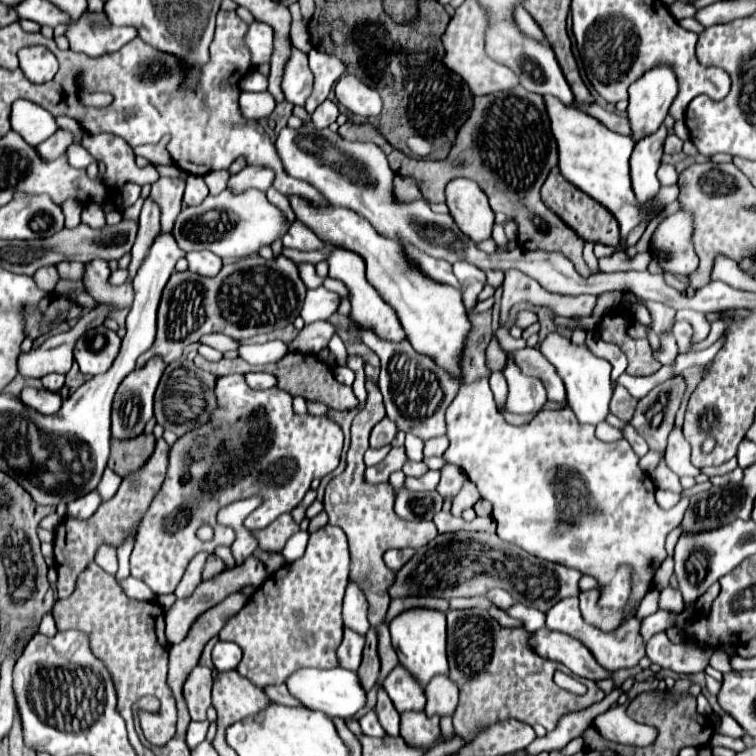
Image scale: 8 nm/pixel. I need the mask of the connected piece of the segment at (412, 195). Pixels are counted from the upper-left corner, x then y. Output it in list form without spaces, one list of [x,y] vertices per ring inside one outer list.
[[[396,175],[396,179],[394,179],[394,193],[396,193],[396,197],[402,199],[402,201],[422,199],[418,185],[416,185],[410,177],[402,177],[402,175]]]

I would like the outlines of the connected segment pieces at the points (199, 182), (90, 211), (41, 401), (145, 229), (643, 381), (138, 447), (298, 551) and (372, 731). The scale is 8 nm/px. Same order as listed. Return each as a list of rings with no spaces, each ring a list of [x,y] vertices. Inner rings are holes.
[[[188,175],[184,201],[186,205],[200,205],[208,197],[208,187],[200,175]]]
[[[94,202],[84,204],[81,221],[90,227],[103,227],[106,224],[103,210]]]
[[[24,387],[22,393],[20,393],[20,399],[22,399],[24,405],[36,409],[38,413],[48,413],[48,415],[58,411],[60,405],[62,405],[60,393],[54,393],[54,391],[48,391],[48,389]]]
[[[146,199],[142,213],[140,213],[138,237],[136,237],[136,243],[130,251],[132,261],[128,265],[128,283],[134,279],[136,271],[140,269],[140,263],[144,261],[144,255],[148,253],[148,247],[152,245],[152,239],[156,239],[158,231],[160,231],[160,209],[152,199]]]
[[[662,367],[660,371],[656,371],[654,375],[648,375],[648,377],[632,377],[632,375],[622,373],[622,375],[614,381],[614,385],[622,385],[632,397],[640,399],[640,397],[644,397],[646,393],[650,393],[658,383],[666,381],[668,377],[670,377],[670,369],[668,369],[668,367]]]
[[[148,433],[130,441],[112,439],[112,455],[108,459],[108,467],[116,471],[120,477],[126,477],[152,455],[154,443],[156,443],[154,435],[148,435]]]
[[[298,531],[296,535],[292,535],[284,549],[282,549],[282,555],[286,557],[286,563],[292,563],[296,559],[300,559],[304,555],[304,549],[306,549],[306,543],[308,543],[308,531]]]
[[[374,711],[366,713],[366,715],[360,719],[360,727],[362,727],[362,731],[364,731],[366,735],[370,735],[370,737],[384,737],[384,735],[386,735],[386,731],[380,727],[378,717],[376,717]]]

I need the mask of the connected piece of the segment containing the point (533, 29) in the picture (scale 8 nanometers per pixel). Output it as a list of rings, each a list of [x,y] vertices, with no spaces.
[[[518,5],[518,7],[516,7],[514,15],[522,32],[539,42],[542,42],[545,39],[545,36],[538,24],[522,5]]]

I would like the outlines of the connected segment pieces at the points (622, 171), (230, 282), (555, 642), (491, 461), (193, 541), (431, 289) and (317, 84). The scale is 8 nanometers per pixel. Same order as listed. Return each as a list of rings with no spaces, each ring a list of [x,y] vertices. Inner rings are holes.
[[[542,95],[542,99],[548,111],[548,117],[550,117],[552,135],[558,145],[558,167],[562,175],[572,185],[576,185],[578,189],[582,189],[584,193],[600,201],[608,211],[612,211],[612,215],[620,223],[620,233],[628,235],[642,221],[642,217],[650,211],[650,203],[646,207],[640,207],[636,203],[634,191],[630,187],[630,163],[628,161],[634,149],[632,139],[606,129],[598,119],[590,117],[588,113],[576,107],[568,107],[560,103],[560,99],[552,95]]]
[[[260,255],[244,257],[224,265],[216,277],[200,277],[190,271],[174,271],[164,287],[158,307],[158,331],[152,347],[140,355],[136,367],[142,367],[150,357],[162,355],[164,363],[182,357],[184,347],[200,341],[202,335],[222,333],[232,339],[248,339],[260,333],[284,329],[294,323],[304,303],[306,285],[298,275],[298,267],[288,257],[266,261]]]
[[[540,629],[530,633],[528,643],[532,643],[532,649],[538,655],[544,655],[544,659],[552,659],[566,665],[578,677],[586,677],[592,681],[610,677],[610,673],[596,663],[592,653],[588,653],[588,649],[580,641],[566,633]]]
[[[478,379],[476,383],[462,383],[456,399],[446,411],[446,423],[448,423],[448,439],[450,447],[444,453],[444,459],[458,465],[472,483],[476,483],[482,499],[490,501],[494,505],[494,521],[498,523],[498,537],[522,547],[524,551],[546,559],[560,563],[564,567],[578,569],[582,575],[590,575],[598,581],[594,589],[581,592],[579,608],[586,623],[602,629],[602,631],[614,631],[618,629],[624,619],[638,609],[642,597],[648,593],[652,585],[652,577],[658,569],[658,565],[666,559],[664,541],[666,535],[676,529],[684,517],[684,511],[688,507],[688,499],[680,499],[672,509],[658,507],[654,499],[654,481],[638,467],[638,455],[632,451],[630,443],[626,439],[618,439],[616,443],[604,443],[594,435],[594,427],[584,427],[578,423],[576,415],[572,415],[572,409],[560,409],[550,411],[548,429],[516,429],[510,423],[504,421],[504,417],[496,411],[496,403],[488,385],[488,379]],[[560,467],[568,467],[568,471],[580,471],[584,475],[584,483],[588,483],[588,491],[580,477],[576,473],[572,475],[560,475],[556,483],[556,495],[552,495],[552,479],[556,479],[556,471]],[[558,501],[558,511],[556,511]],[[568,503],[576,503],[576,517],[566,515],[562,509]],[[572,519],[580,519],[580,523],[572,525]],[[618,567],[630,567],[632,569],[632,599],[628,599],[628,607],[624,611],[612,611],[608,607],[598,607],[600,591],[612,581]]]
[[[244,375],[220,377],[220,379],[216,381],[216,403],[218,403],[216,415],[212,415],[212,419],[208,419],[208,423],[204,423],[204,427],[198,427],[196,431],[190,431],[188,435],[178,437],[178,439],[170,445],[170,455],[168,455],[168,459],[170,459],[170,461],[168,461],[168,477],[164,479],[164,487],[160,487],[160,495],[156,495],[156,499],[152,501],[152,507],[148,507],[148,511],[146,511],[142,523],[140,523],[140,529],[138,529],[138,533],[136,533],[136,543],[134,543],[134,549],[132,549],[132,555],[130,555],[130,575],[136,577],[136,579],[140,579],[140,581],[144,581],[156,595],[174,593],[176,585],[180,583],[180,579],[182,579],[182,575],[184,575],[186,565],[190,563],[190,559],[192,559],[196,553],[200,553],[200,551],[212,553],[214,547],[218,547],[218,545],[232,545],[232,543],[234,543],[234,529],[232,529],[232,527],[222,527],[222,525],[218,527],[218,523],[216,523],[216,513],[218,513],[224,505],[230,505],[232,501],[246,499],[246,497],[254,497],[254,495],[262,497],[260,507],[256,507],[254,513],[250,513],[250,515],[246,517],[244,527],[250,529],[250,531],[264,529],[264,527],[268,527],[278,515],[290,513],[290,511],[302,501],[302,497],[304,497],[304,493],[310,489],[310,483],[312,483],[314,477],[320,477],[320,479],[322,479],[324,475],[332,473],[332,471],[338,467],[338,463],[340,463],[342,441],[344,441],[344,435],[342,435],[340,425],[338,425],[332,417],[328,417],[328,415],[312,417],[312,415],[298,415],[298,413],[294,413],[294,409],[292,409],[292,395],[288,395],[286,391],[280,391],[278,387],[266,389],[266,391],[256,391],[256,389],[250,389],[250,387],[246,385]],[[204,523],[208,523],[208,525],[214,527],[214,539],[212,539],[212,541],[200,541],[200,539],[196,537],[196,529],[198,529],[200,525],[204,525]]]
[[[290,195],[288,203],[296,215],[296,221],[314,231],[318,239],[322,239],[324,243],[332,243],[332,247],[348,247],[348,251],[356,251],[356,255],[364,259],[368,283],[372,283],[372,287],[380,291],[382,299],[392,305],[412,347],[460,377],[460,353],[470,331],[462,293],[456,287],[432,283],[428,275],[420,275],[420,271],[416,271],[416,267],[412,267],[412,263],[404,259],[404,247],[398,241],[380,237],[374,227],[358,213],[334,205],[314,205],[296,195]]]
[[[310,49],[308,63],[310,63],[310,69],[314,73],[314,91],[306,99],[304,109],[308,113],[312,113],[322,101],[326,101],[330,89],[334,87],[336,79],[340,79],[340,75],[344,75],[346,67],[344,67],[344,63],[338,57],[326,55],[326,53],[316,51],[316,49]]]

